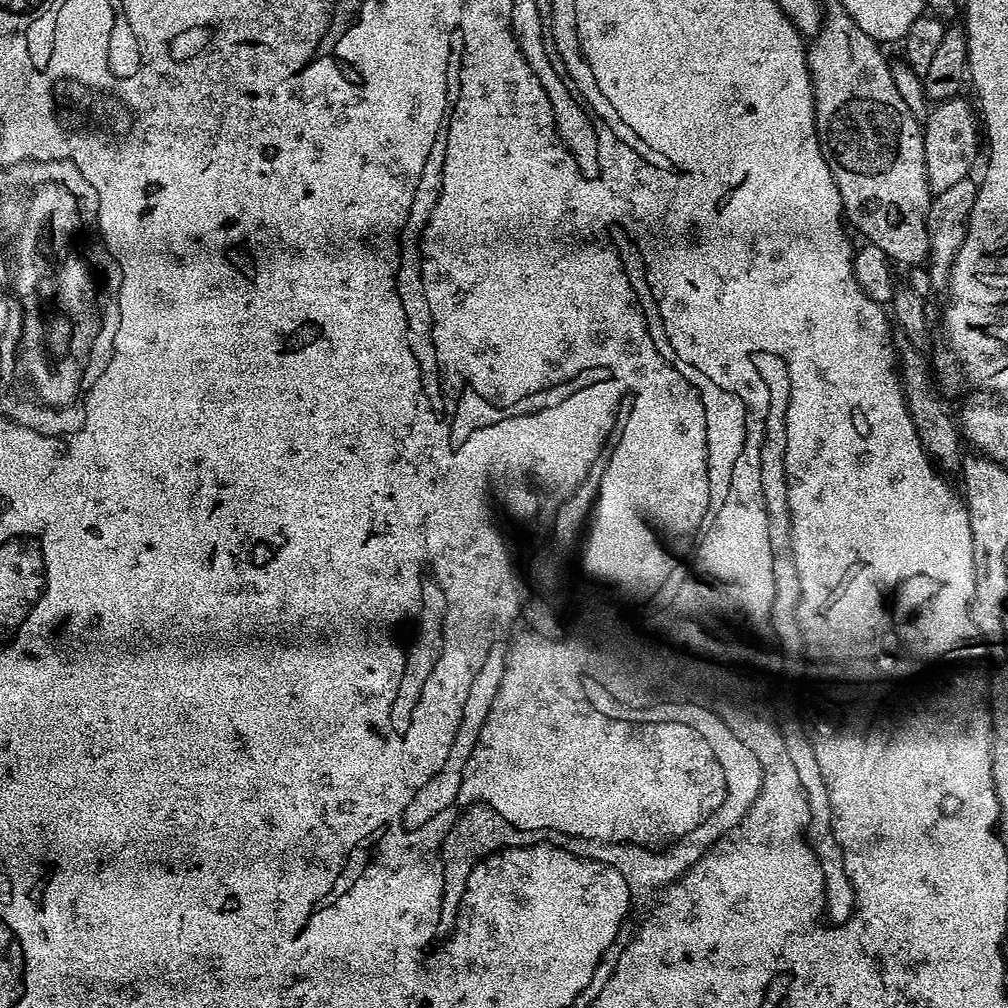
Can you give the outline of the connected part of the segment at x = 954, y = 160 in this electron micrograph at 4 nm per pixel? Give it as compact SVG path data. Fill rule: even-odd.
M959 95L951 96L949 100L939 101L931 109L928 120L922 124L926 174L928 186L933 193L947 190L949 186L954 186L954 182L969 179L971 172L968 171L976 160L976 147L979 144L981 147L982 144L981 137L978 135L977 115L974 113L973 105L971 103L968 105L964 99L963 95Z

